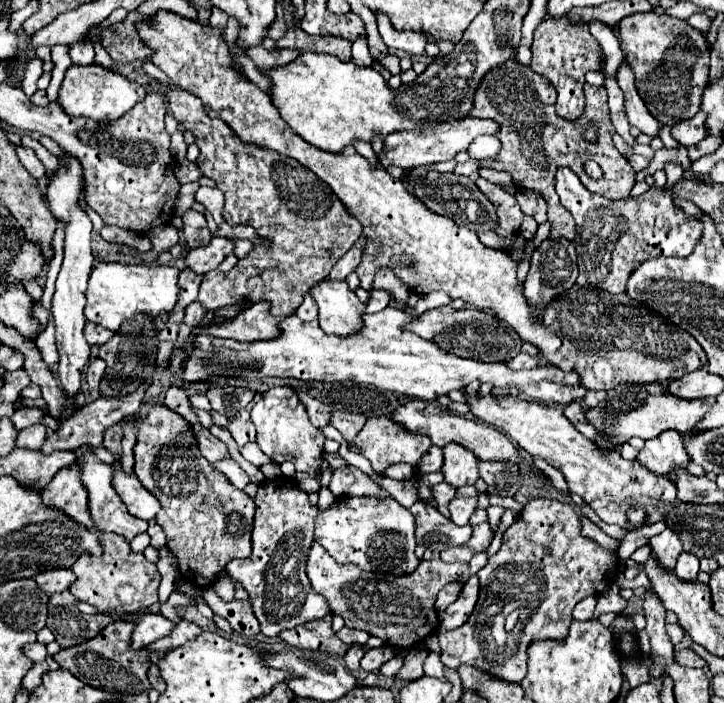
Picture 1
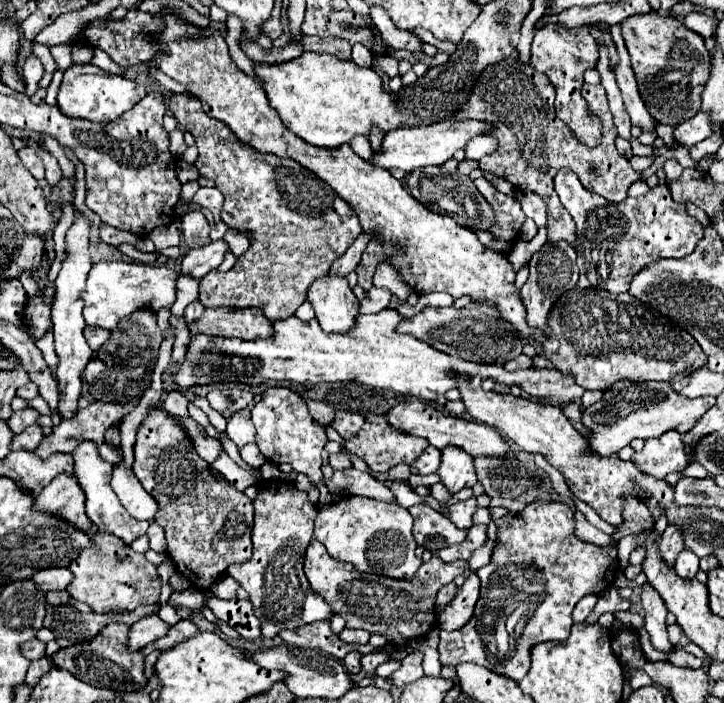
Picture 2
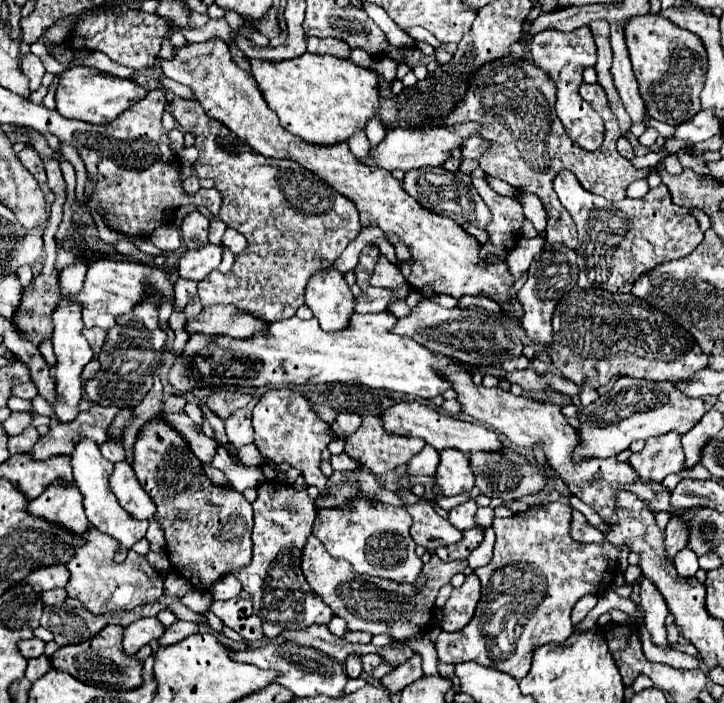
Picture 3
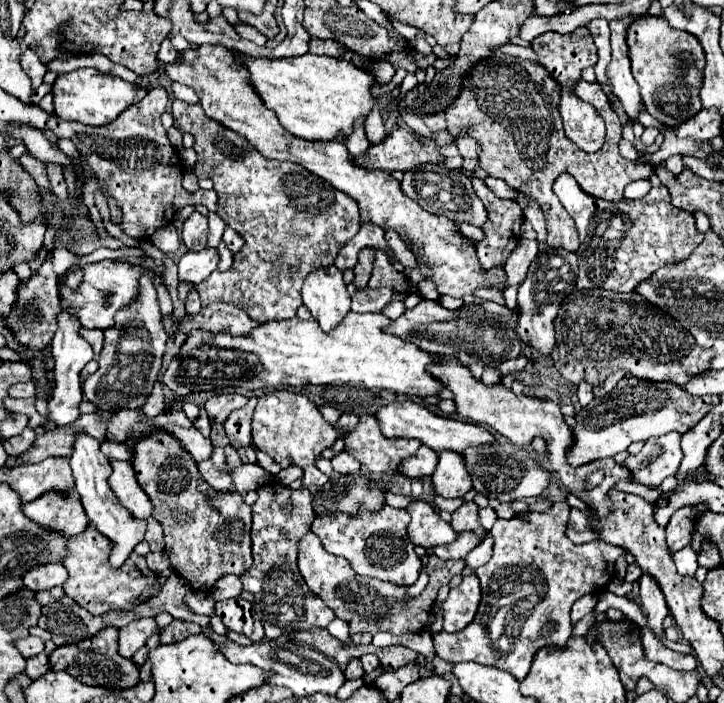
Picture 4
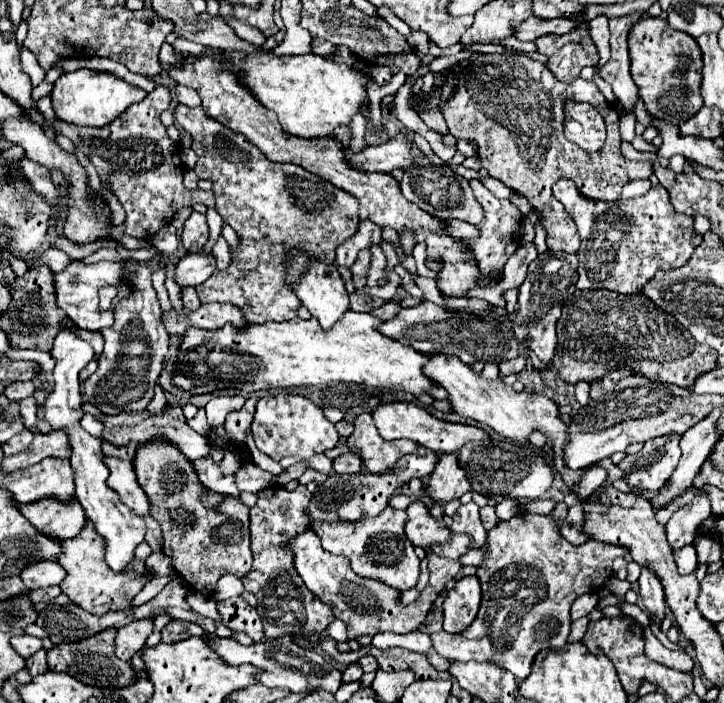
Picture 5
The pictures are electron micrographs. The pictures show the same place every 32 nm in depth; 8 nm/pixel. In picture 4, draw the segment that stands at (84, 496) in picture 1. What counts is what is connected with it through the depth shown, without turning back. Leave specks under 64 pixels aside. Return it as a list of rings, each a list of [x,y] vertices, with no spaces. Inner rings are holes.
[[[76,490],[68,496],[48,492],[48,496],[40,496],[40,500],[24,504],[24,514],[40,526],[58,530],[66,536],[78,536],[88,526],[86,512],[80,506],[80,494]]]

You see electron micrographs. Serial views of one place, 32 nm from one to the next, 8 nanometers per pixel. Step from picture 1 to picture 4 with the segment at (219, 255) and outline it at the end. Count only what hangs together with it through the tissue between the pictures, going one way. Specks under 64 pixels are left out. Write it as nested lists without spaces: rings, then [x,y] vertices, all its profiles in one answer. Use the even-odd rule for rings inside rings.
[[[204,248],[200,252],[186,252],[178,262],[178,276],[182,282],[200,284],[218,268],[220,256],[216,248]]]

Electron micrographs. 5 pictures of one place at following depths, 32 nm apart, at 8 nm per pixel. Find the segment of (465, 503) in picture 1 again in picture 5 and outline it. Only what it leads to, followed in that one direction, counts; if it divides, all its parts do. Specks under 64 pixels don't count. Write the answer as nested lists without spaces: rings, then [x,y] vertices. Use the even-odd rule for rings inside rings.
[[[474,502],[462,504],[452,516],[452,532],[464,532],[472,536],[472,548],[480,548],[486,542],[486,530],[478,516],[478,506]]]

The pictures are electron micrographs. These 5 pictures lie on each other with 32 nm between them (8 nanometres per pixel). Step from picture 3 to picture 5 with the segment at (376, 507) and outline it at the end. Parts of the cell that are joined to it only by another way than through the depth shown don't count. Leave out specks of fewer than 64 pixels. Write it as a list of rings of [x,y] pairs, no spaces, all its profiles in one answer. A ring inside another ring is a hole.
[[[384,508],[376,518],[364,518],[358,522],[320,522],[314,524],[312,530],[322,540],[322,548],[330,554],[346,556],[352,564],[352,570],[360,576],[378,578],[398,590],[408,590],[416,586],[420,576],[420,558],[414,554],[412,542],[404,536],[404,524],[408,522],[408,514],[404,510]]]

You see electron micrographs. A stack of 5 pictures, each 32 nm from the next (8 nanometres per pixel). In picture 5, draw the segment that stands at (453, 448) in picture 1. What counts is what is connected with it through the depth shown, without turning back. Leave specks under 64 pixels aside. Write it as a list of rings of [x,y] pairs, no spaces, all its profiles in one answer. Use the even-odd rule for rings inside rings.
[[[442,454],[428,482],[428,496],[434,502],[448,502],[460,498],[470,490],[464,468],[460,468],[456,454]]]

